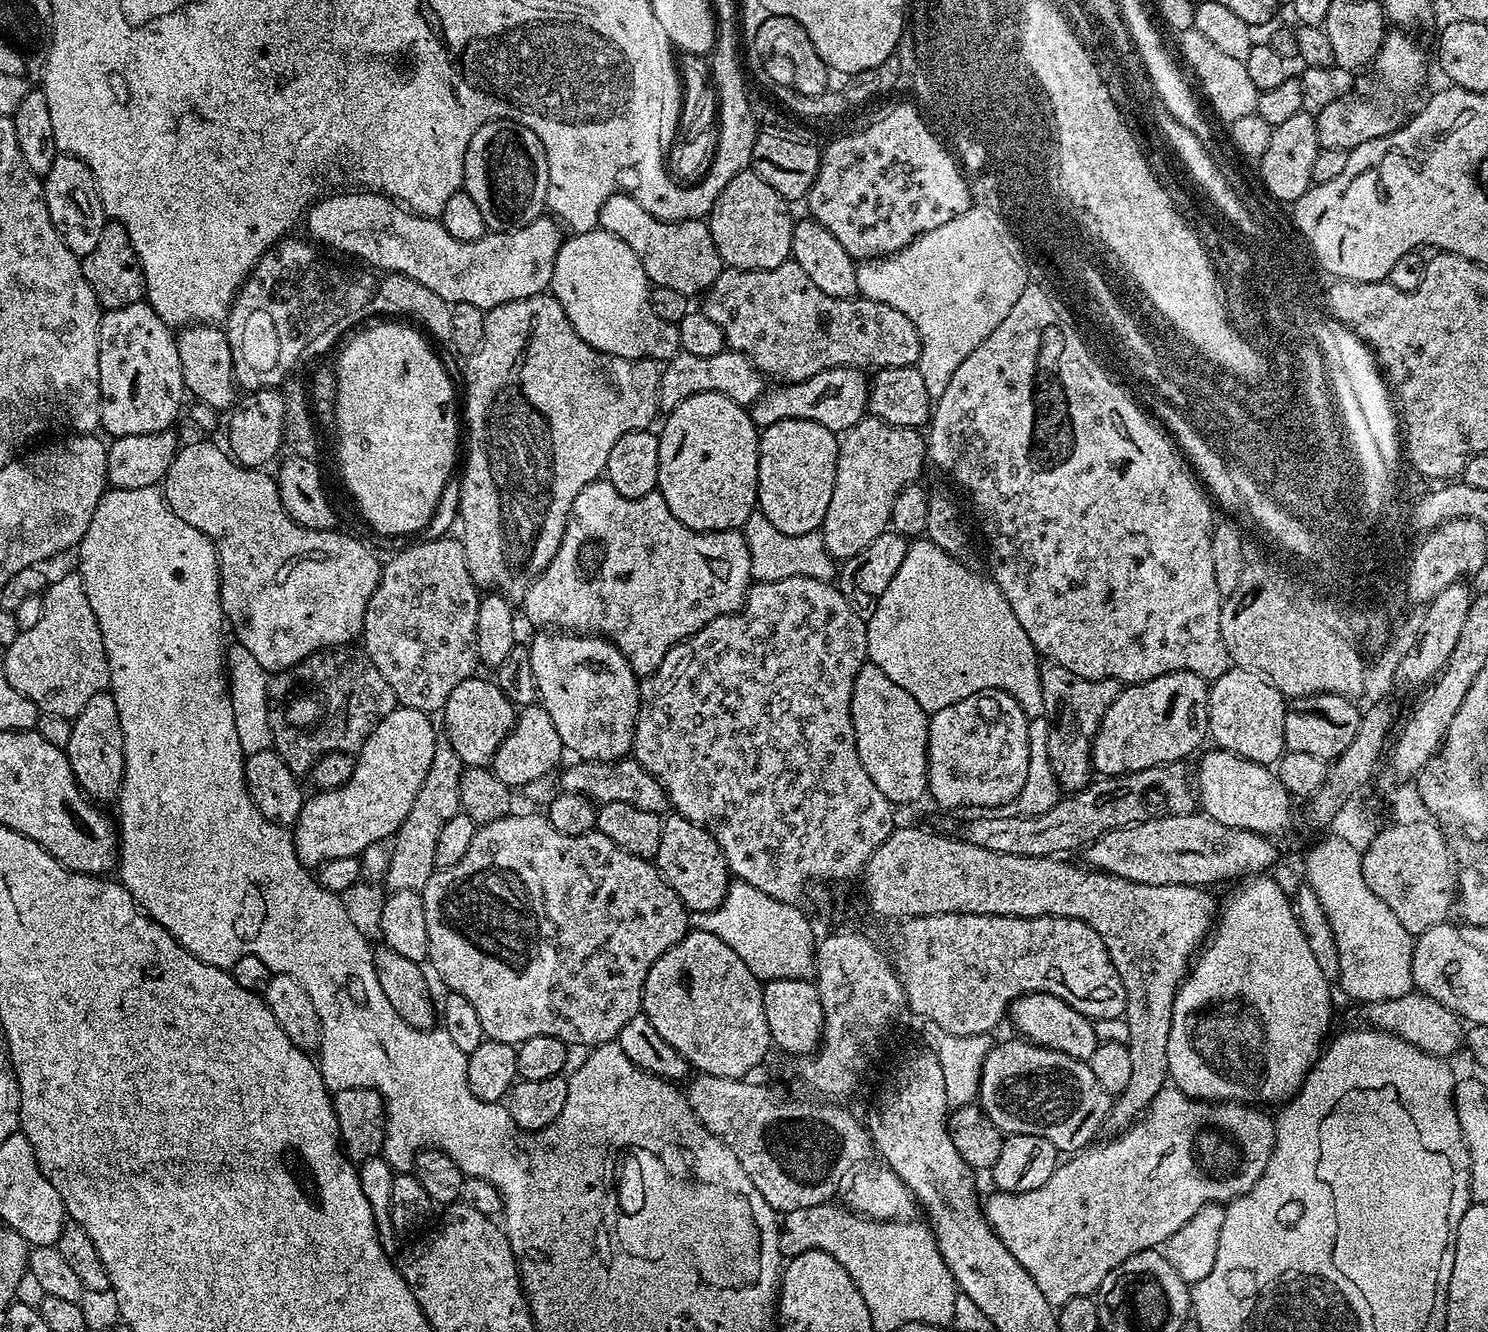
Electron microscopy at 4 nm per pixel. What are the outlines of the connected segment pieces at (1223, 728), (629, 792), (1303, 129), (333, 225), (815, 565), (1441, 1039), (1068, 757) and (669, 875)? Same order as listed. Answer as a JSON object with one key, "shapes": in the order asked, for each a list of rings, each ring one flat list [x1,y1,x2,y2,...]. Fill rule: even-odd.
{"shapes":[[[1235,666,1229,667,1226,674,1211,681,1208,689,1208,736,1217,749,1232,752,1235,756,1246,758,1250,762,1275,765,1284,755,1284,713,1286,698,1263,676,1247,672]],[[634,758,623,760,580,760,572,762,568,769,565,767,559,773,560,788,574,796,587,796,597,805,610,802,628,802,630,806,638,806,638,810,650,810,657,814,669,811,666,790,640,765],[564,772,564,773,563,773]],[[1311,111,1299,112,1294,114,1294,118,1275,125,1270,134,1270,146,1266,146,1266,154,1262,154,1258,161,1260,180,1266,190,1264,192,1273,201,1295,202,1302,198,1302,194,1306,194,1313,185,1314,158,1318,158,1320,149,1316,117]],[[352,190,345,196,328,196,317,199,306,214,308,220,307,235,317,245,325,244,336,252,345,252,348,256,357,256,361,265,381,273,397,272,422,282,422,286,434,290,438,298,449,304,470,302,470,306,490,309,502,306,506,302,518,302,518,298,530,298,549,291,554,274,556,251,561,246,562,228,551,215,545,214,521,228,509,232,489,232,487,236,474,242,458,242,441,226,439,219,431,216,419,216,391,196,375,190]],[[759,510,750,514,742,531,746,538,746,546,750,550,750,570,753,581,778,582,782,578,794,578,795,576,822,580,837,575,837,565,832,555,826,550,824,538,820,532,797,536,782,534,782,530,770,526,770,518,766,518,766,514,762,514]],[[1411,990,1404,997,1392,998,1390,1001,1365,1003,1362,1010,1368,1019,1365,1021,1371,1027,1378,1028,1381,1032,1392,1032,1431,1056,1452,1058,1466,1040,1466,1028,1460,1017,1446,1010,1446,1006,1434,1002,1434,998,1422,996,1415,990]],[[1044,660,1040,665,1040,685,1050,726,1050,766,1054,766,1054,774,1065,793,1080,792,1094,776,1092,739,1110,702,1118,698,1122,685,1119,680,1078,678,1078,674,1070,674,1066,666,1058,666,1052,660]],[[668,814,663,817,662,838,654,863,689,913,714,910,726,898,730,883,726,858,713,836,685,816]]]}

